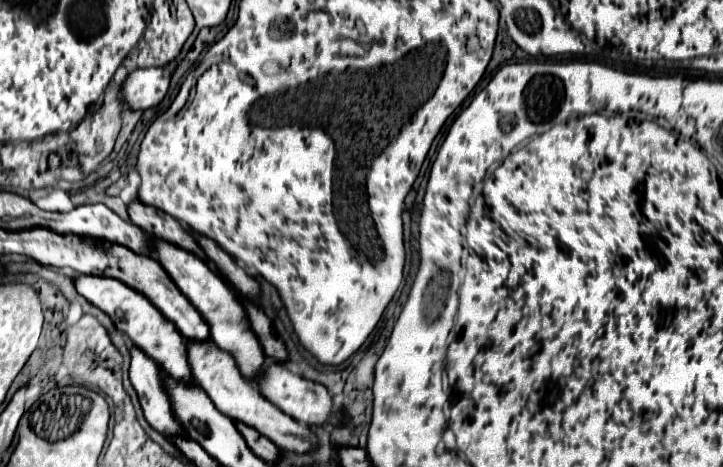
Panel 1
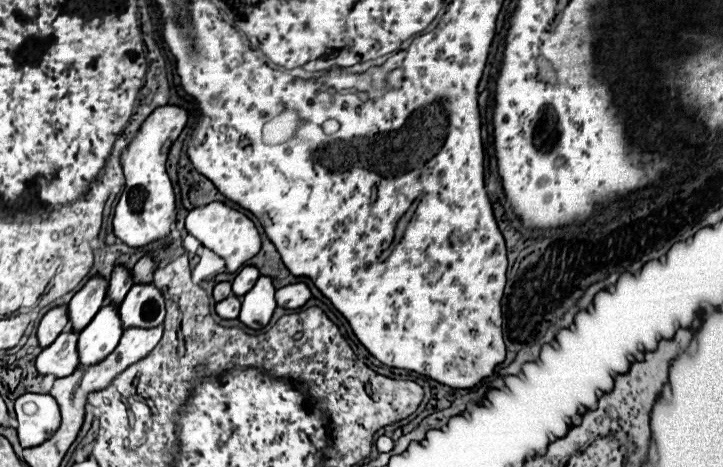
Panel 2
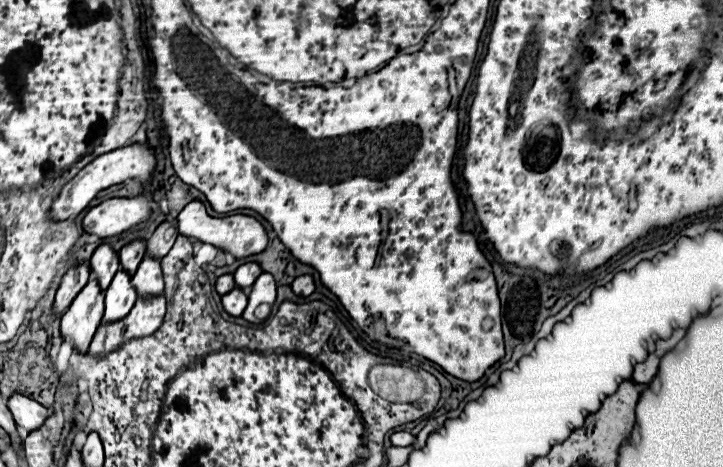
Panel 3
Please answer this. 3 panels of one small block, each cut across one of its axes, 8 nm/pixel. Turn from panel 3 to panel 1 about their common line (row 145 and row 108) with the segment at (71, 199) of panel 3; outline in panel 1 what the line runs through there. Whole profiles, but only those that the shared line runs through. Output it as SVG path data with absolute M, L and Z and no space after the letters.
M176 62L162 68L144 68L132 72L122 88L124 102L134 110L146 110L160 104L168 92L170 76L174 72Z

